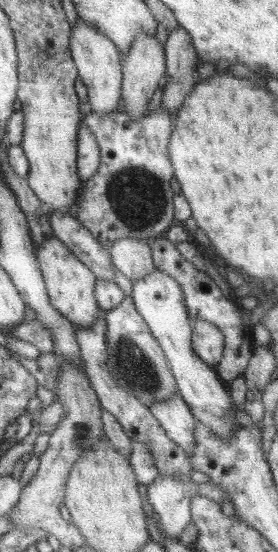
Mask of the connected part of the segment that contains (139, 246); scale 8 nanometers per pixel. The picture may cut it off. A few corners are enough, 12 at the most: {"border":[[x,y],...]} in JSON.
{"border":[[117,238],[114,267],[133,282],[155,268],[148,239]]}

